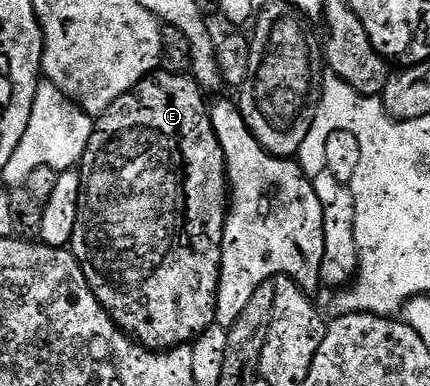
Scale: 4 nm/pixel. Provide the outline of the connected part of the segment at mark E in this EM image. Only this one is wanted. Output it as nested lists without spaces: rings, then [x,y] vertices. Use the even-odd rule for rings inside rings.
[[[161,69],[159,72],[153,72],[147,78],[136,85],[133,90],[128,90],[121,98],[114,100],[114,104],[110,104],[110,108],[106,108],[106,112],[99,115],[95,119],[92,127],[92,135],[90,136],[90,144],[86,144],[86,152],[80,160],[80,188],[82,191],[82,205],[78,212],[78,220],[74,224],[74,236],[70,243],[70,249],[73,256],[78,260],[78,264],[82,268],[82,272],[86,276],[86,280],[90,284],[90,288],[94,292],[97,300],[103,304],[104,309],[112,315],[116,325],[124,331],[125,334],[131,336],[135,341],[139,342],[141,346],[148,350],[155,350],[163,352],[172,350],[175,346],[186,346],[196,341],[196,337],[202,332],[206,332],[210,327],[216,325],[216,297],[218,296],[218,284],[220,283],[220,265],[222,264],[222,236],[224,235],[224,220],[230,205],[230,187],[228,185],[228,169],[224,163],[224,153],[222,152],[222,144],[218,144],[218,136],[214,132],[214,124],[212,123],[212,116],[210,113],[209,103],[204,103],[206,98],[205,91],[200,89],[200,85],[196,83],[196,79],[192,77],[191,73],[184,72],[184,74],[171,74],[170,71]]]

